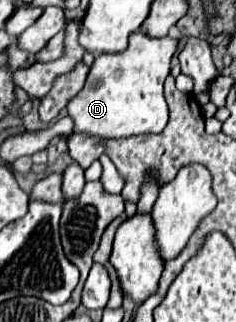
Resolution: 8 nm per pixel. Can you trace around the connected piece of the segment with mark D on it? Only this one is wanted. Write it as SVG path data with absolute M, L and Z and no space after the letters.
M139 32L131 38L131 46L127 46L123 54L97 56L83 90L67 104L67 112L75 122L73 132L97 138L125 138L161 132L169 120L163 82L169 76L169 62L175 50L177 40L169 36L149 38Z

